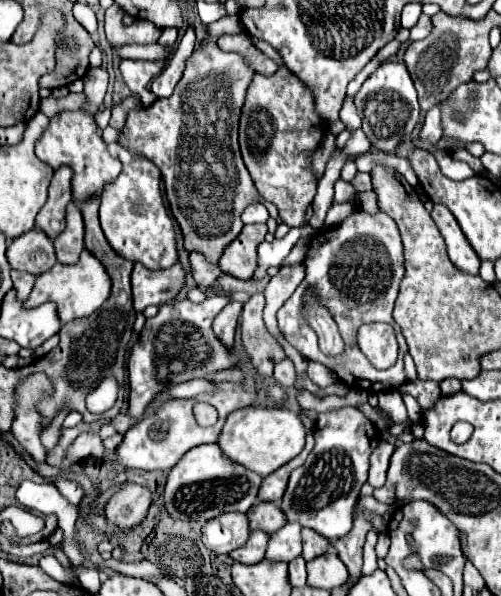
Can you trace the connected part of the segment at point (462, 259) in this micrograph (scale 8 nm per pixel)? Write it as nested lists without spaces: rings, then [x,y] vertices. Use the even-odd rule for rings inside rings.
[[[437,203],[431,211],[431,217],[437,223],[437,227],[447,243],[449,259],[459,269],[463,269],[471,275],[477,275],[481,261],[477,259],[477,255],[473,255],[473,247],[469,247],[469,241],[465,239],[465,235],[461,235],[461,227],[457,227],[457,219],[453,219],[453,213],[449,213],[445,205]]]

